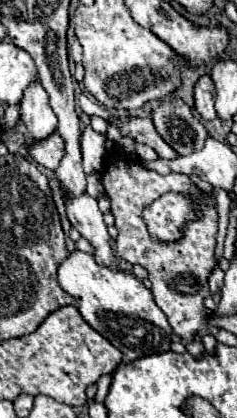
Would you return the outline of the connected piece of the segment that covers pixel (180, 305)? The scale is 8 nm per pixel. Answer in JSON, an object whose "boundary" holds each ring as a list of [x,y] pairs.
{"boundary":[[[118,147],[108,151],[102,173],[104,189],[112,201],[112,213],[116,217],[116,253],[130,261],[138,263],[148,271],[148,279],[152,283],[150,291],[154,295],[156,305],[166,313],[170,327],[180,339],[192,339],[200,329],[206,327],[204,299],[210,295],[208,291],[208,275],[216,267],[214,261],[214,245],[218,233],[218,213],[212,199],[202,201],[202,215],[186,223],[182,229],[182,239],[178,243],[154,243],[146,231],[146,223],[142,219],[142,207],[150,205],[154,199],[164,195],[166,191],[194,191],[194,183],[188,175],[158,175],[156,171],[146,171],[138,167],[128,155],[122,155]]]}

